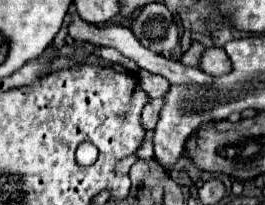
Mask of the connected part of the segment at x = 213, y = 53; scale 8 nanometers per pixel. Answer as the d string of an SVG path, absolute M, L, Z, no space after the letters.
M206 48L202 52L198 68L208 76L222 76L230 72L230 60L222 48Z

